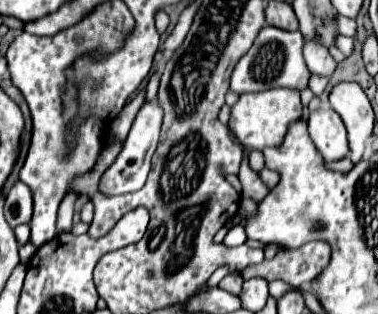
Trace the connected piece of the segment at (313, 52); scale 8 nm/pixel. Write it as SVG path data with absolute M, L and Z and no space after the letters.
M306 43L304 45L304 61L308 65L308 71L320 77L332 77L332 73L336 71L336 61L330 57L328 49L324 45L318 43Z

